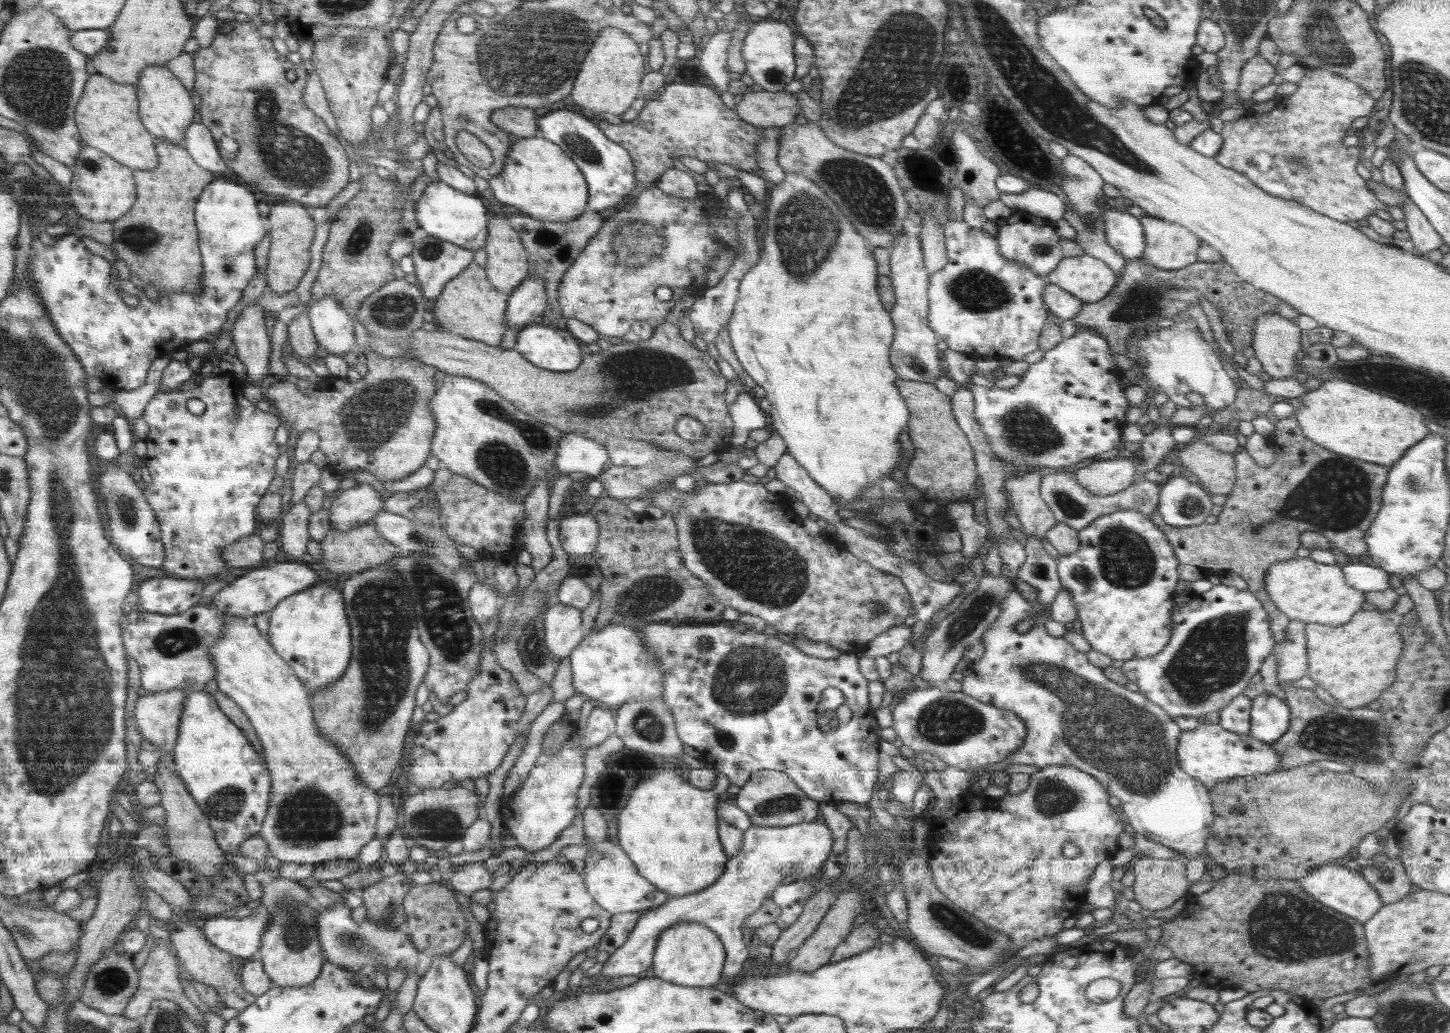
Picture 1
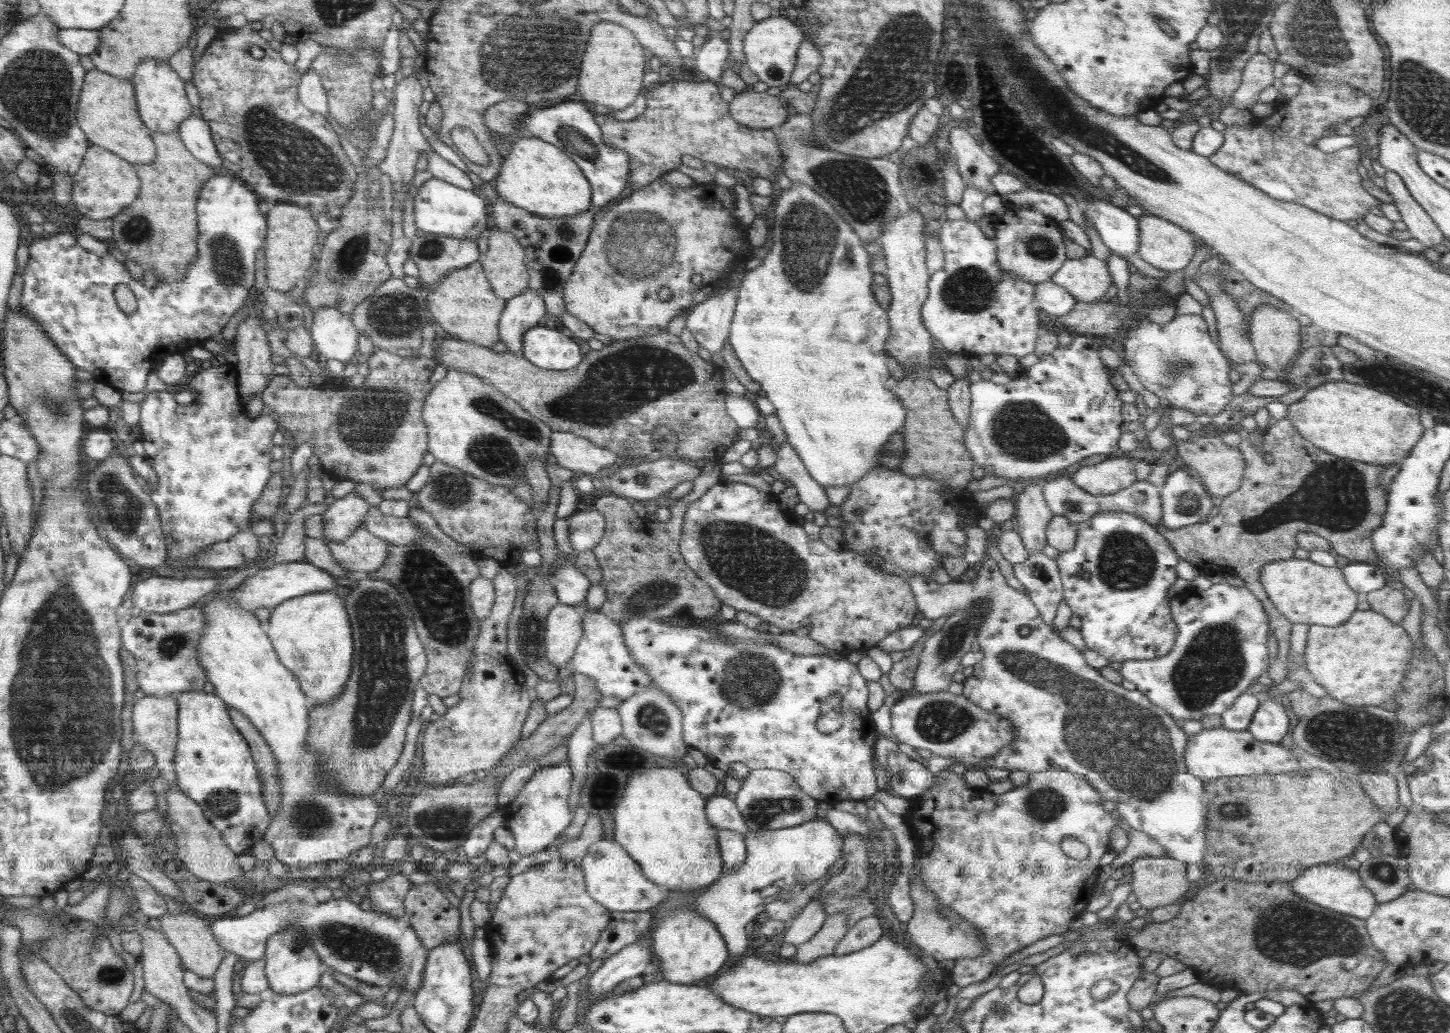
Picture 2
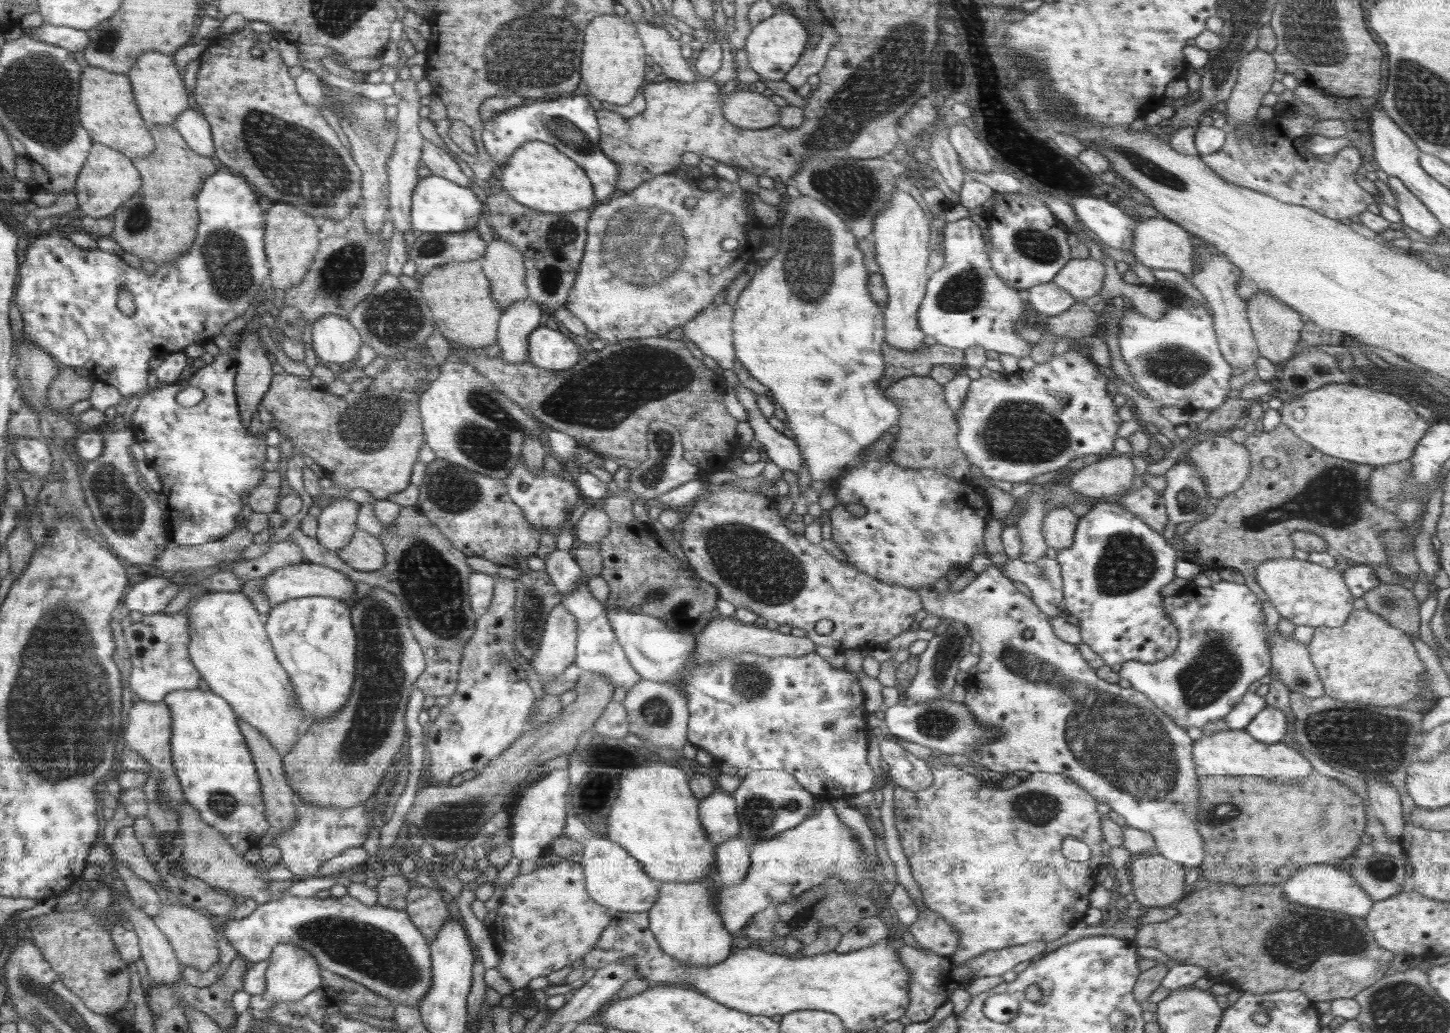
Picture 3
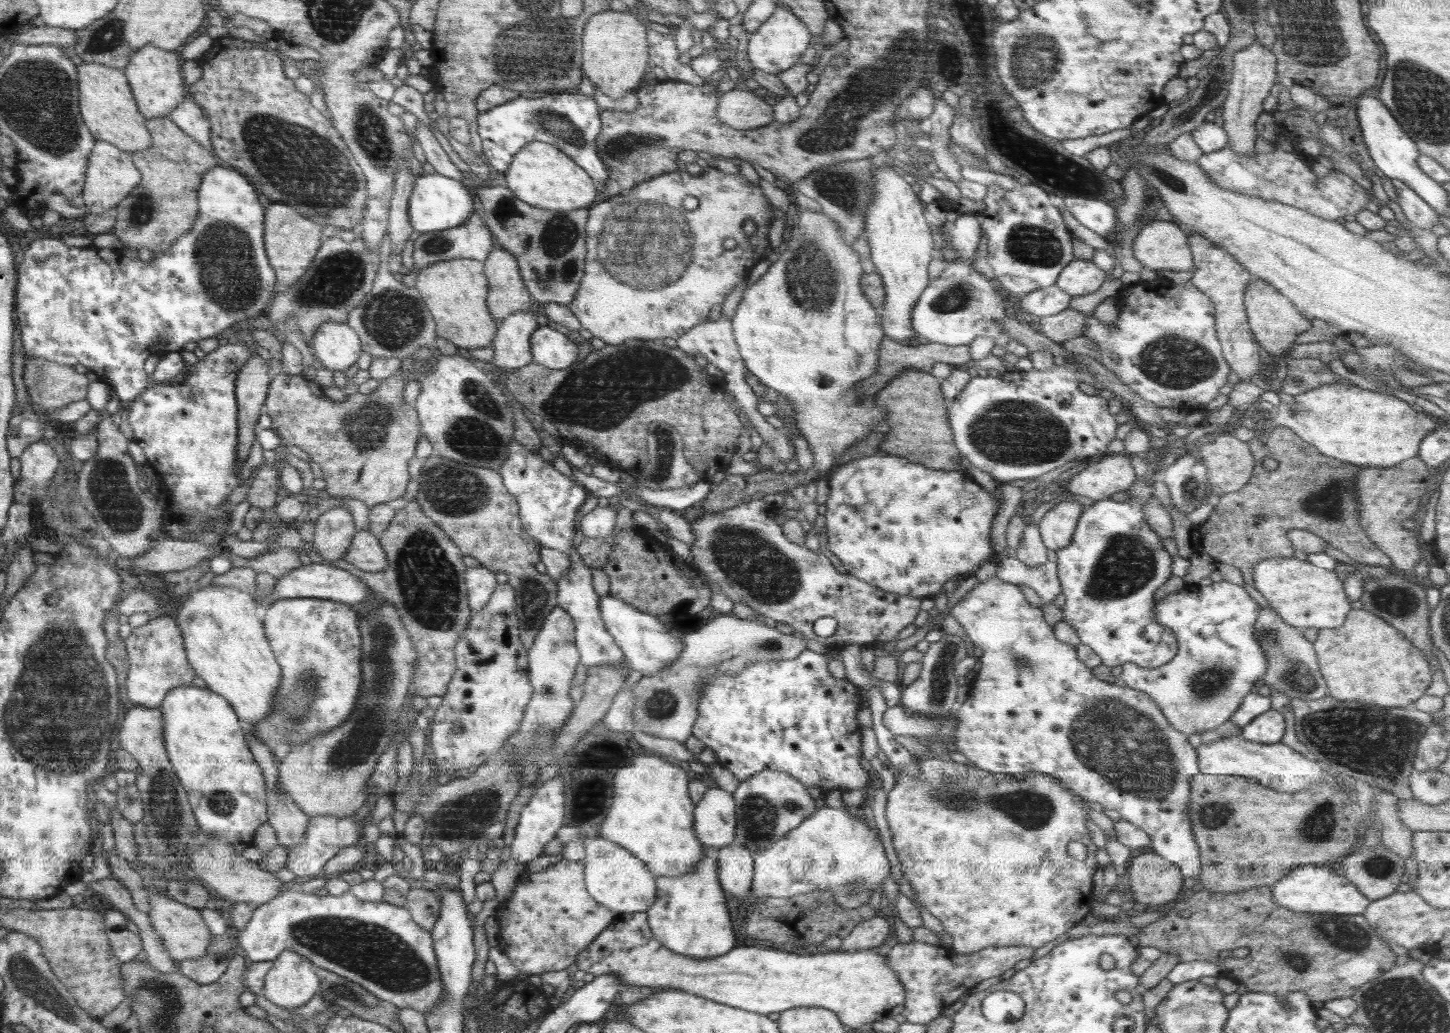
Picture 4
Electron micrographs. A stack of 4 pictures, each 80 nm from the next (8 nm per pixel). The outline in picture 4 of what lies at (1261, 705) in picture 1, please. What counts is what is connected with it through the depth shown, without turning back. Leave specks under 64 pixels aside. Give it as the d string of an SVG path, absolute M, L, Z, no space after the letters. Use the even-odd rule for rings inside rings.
M1276 710L1260 714L1254 721L1241 728L1242 739L1259 744L1281 743L1285 733L1285 718Z

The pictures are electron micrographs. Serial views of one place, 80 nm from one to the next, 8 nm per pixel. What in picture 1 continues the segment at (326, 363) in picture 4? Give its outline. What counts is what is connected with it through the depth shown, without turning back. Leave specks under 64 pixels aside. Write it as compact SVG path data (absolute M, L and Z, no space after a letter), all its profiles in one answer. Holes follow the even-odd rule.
M324 297L322 301L312 302L311 305L309 319L319 348L328 350L329 355L340 356L345 356L350 350L353 350L356 343L354 335L355 319L336 301L336 297Z

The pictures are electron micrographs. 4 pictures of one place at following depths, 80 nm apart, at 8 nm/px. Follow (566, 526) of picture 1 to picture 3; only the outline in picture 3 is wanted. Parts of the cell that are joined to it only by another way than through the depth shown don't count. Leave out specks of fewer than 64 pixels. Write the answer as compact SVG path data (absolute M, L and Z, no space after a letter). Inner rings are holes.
M596 505L587 510L578 522L573 524L575 544L600 542L610 532L611 520L608 513Z

